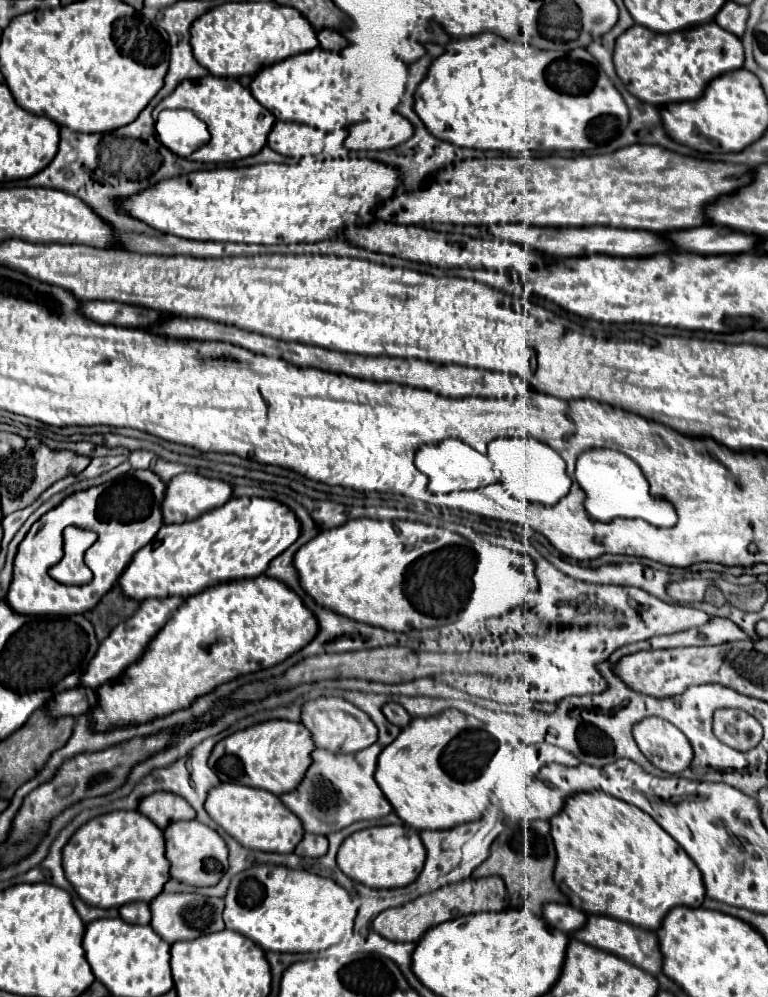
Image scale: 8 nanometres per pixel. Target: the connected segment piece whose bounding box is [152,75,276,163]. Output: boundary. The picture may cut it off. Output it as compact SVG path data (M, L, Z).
M206 75L196 81L182 81L172 95L154 107L152 115L158 117L158 113L164 109L190 109L208 125L210 141L190 155L192 161L202 163L232 163L258 153L266 145L268 133L276 121L274 115L254 99L248 87L240 85L236 79L214 75Z

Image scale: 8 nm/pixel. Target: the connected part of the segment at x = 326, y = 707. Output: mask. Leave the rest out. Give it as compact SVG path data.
M318 697L314 701L306 701L302 705L300 721L310 731L316 747L328 749L334 753L356 753L378 741L378 729L372 723L372 719L364 717L360 709L356 709L354 705L348 705L348 701L340 697Z

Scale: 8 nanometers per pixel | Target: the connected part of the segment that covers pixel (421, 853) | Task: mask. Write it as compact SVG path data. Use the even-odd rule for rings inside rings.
M384 825L368 827L348 837L338 849L338 867L350 879L372 887L372 889L394 889L406 887L420 875L426 861L426 849L418 831L406 825Z

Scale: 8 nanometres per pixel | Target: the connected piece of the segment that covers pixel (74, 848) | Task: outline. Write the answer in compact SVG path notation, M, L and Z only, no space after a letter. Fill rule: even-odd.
M112 811L84 823L66 843L62 865L80 899L92 907L112 909L132 901L150 903L170 879L164 857L164 833L138 811Z

